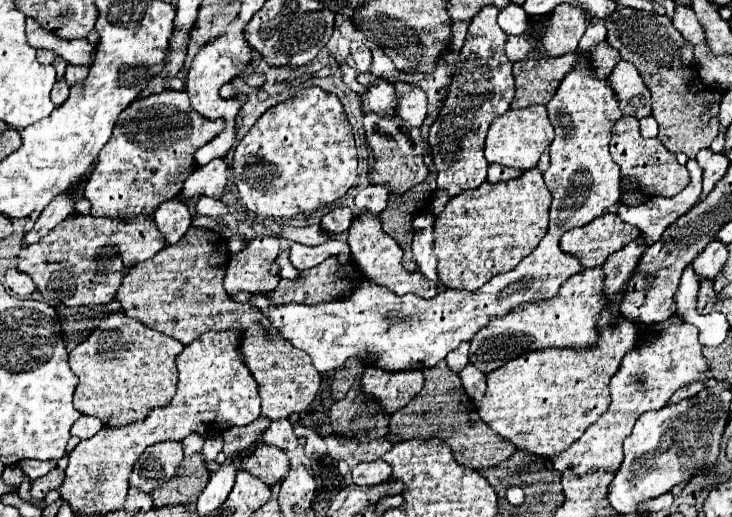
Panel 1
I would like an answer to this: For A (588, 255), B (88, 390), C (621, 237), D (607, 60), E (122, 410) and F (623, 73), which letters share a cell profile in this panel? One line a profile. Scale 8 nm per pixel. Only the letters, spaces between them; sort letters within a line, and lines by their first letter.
A C
B E
D
F

